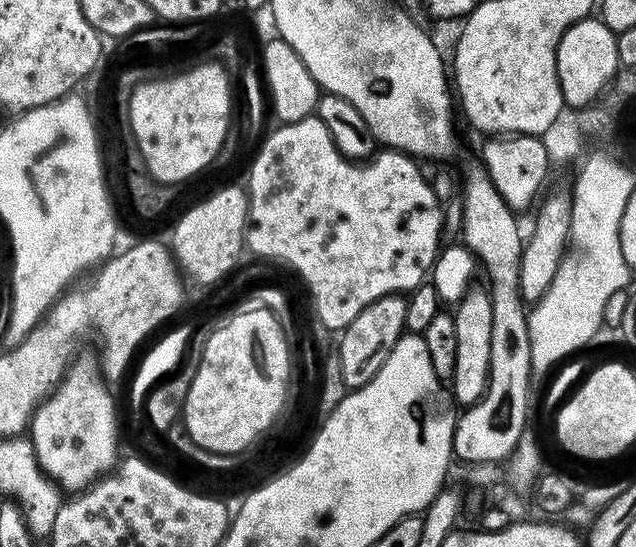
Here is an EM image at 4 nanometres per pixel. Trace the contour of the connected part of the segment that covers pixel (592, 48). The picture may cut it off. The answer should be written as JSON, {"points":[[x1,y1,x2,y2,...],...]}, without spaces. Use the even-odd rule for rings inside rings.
{"points":[[601,19,578,21,560,39,556,71,562,88,562,99,567,106,586,107,598,101,619,69,617,36]]}

